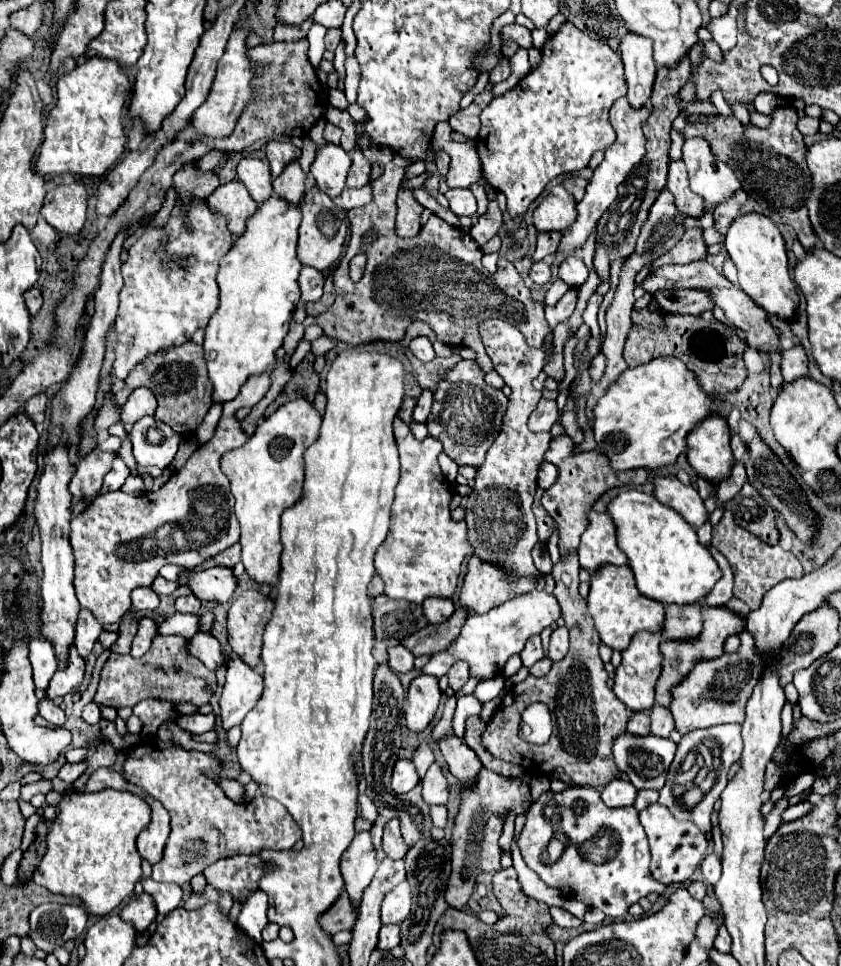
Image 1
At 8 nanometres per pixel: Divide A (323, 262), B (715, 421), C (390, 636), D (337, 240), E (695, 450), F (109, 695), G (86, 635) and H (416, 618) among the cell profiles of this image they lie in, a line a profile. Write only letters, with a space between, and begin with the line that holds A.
A D
B E
C H
F
G

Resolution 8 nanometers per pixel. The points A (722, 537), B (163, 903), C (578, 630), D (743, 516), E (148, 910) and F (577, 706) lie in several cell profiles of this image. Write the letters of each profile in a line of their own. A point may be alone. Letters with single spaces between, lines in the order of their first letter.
A
B
C F
D
E

